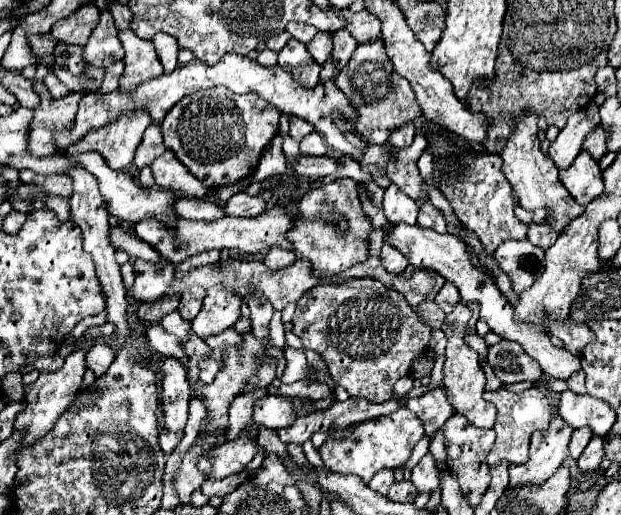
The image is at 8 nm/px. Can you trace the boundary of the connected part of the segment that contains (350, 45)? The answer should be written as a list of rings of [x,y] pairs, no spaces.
[[[348,30],[334,32],[334,50],[332,50],[332,56],[338,60],[338,70],[342,70],[348,64],[348,60],[350,60],[355,49],[356,40],[348,34]]]

